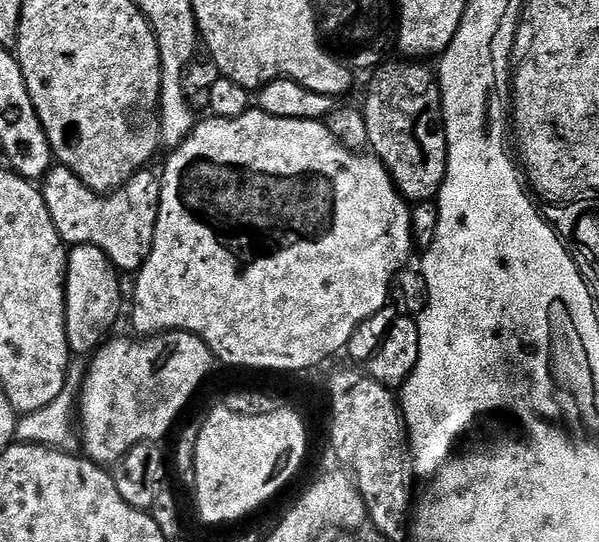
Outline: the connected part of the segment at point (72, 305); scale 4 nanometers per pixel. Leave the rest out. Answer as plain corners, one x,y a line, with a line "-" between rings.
74,245
67,250
64,267
64,341
73,354
91,354
105,340
108,328
120,313
120,281
118,270
101,249
93,245

